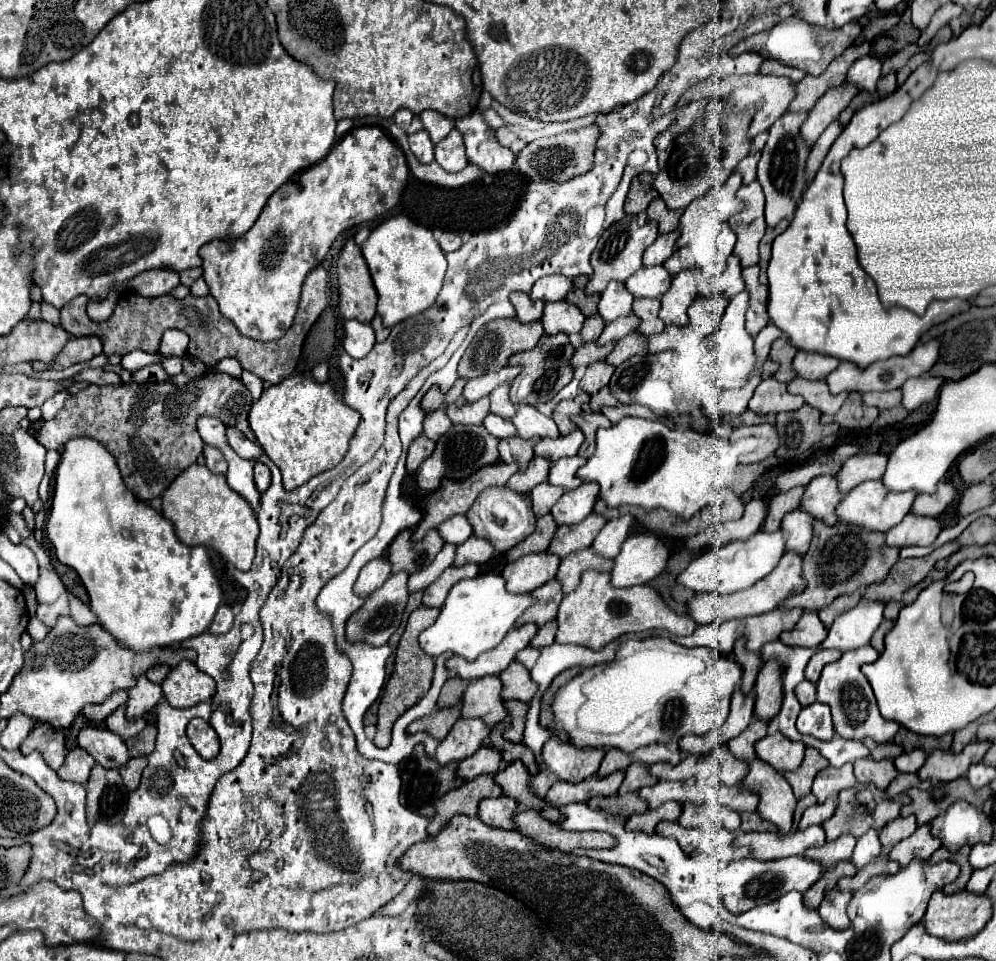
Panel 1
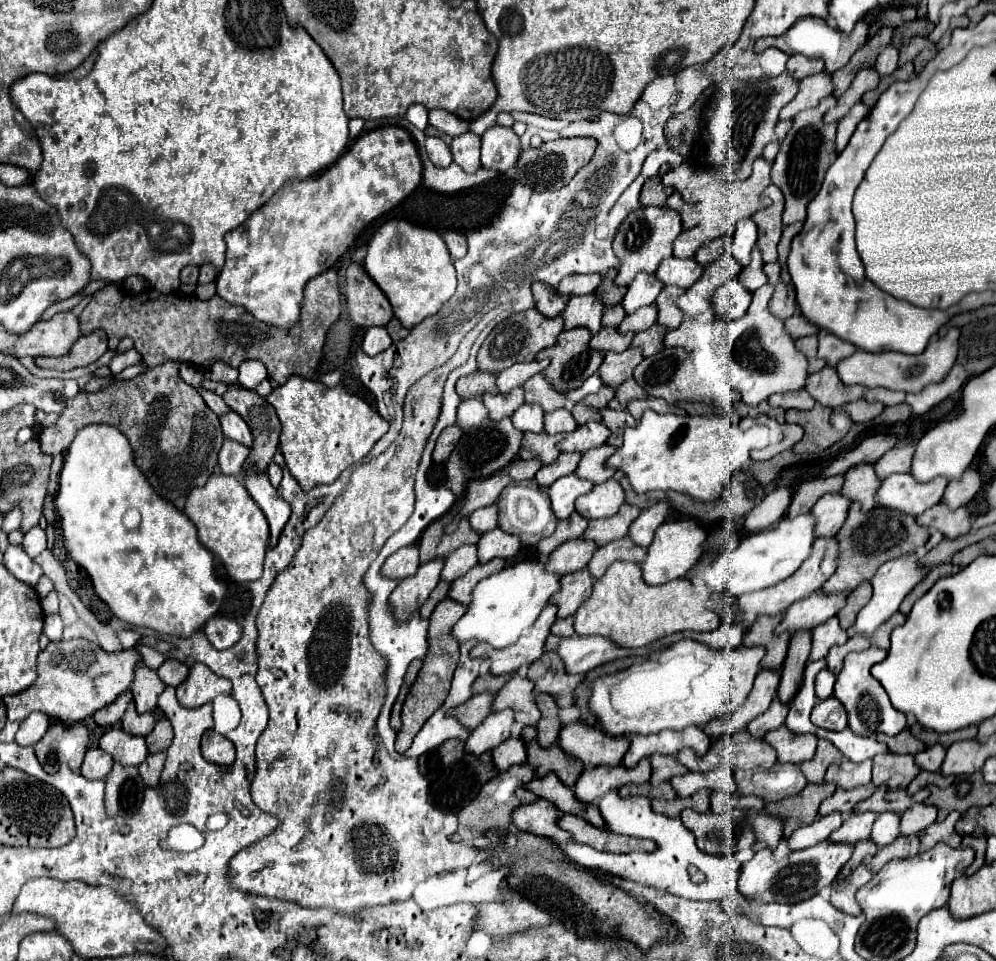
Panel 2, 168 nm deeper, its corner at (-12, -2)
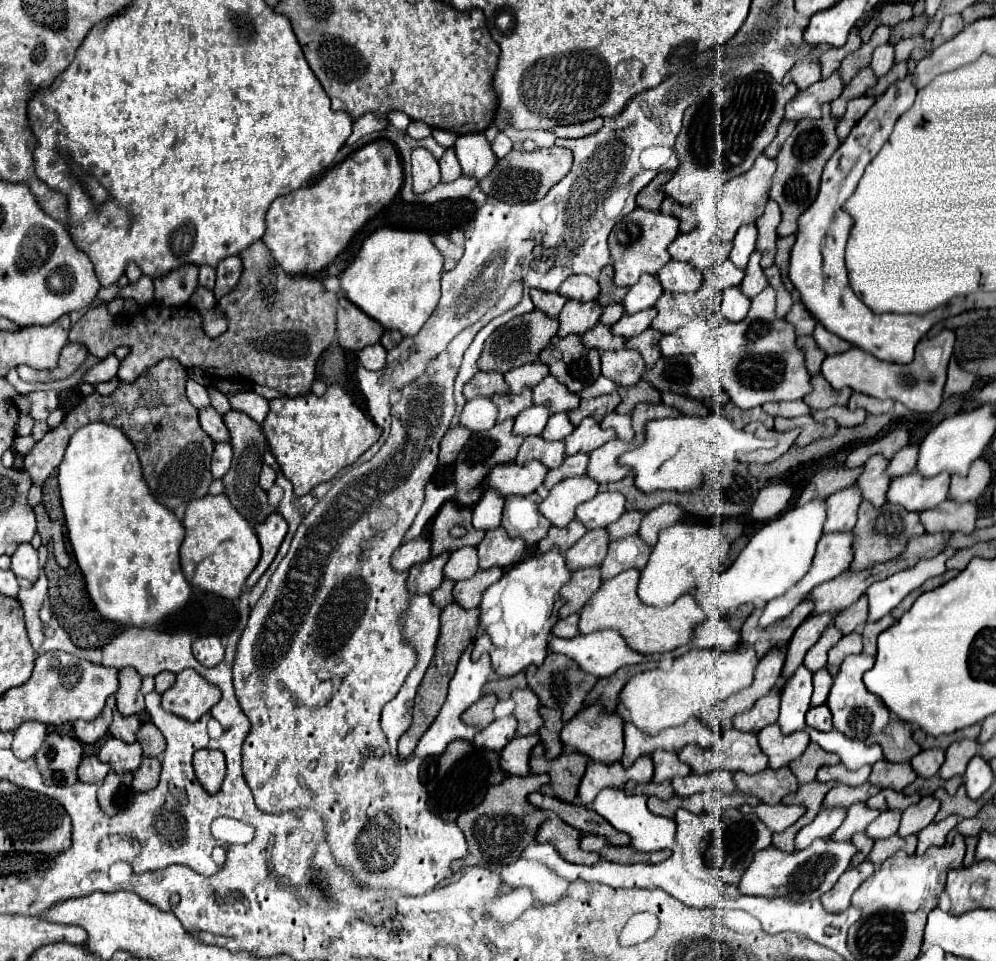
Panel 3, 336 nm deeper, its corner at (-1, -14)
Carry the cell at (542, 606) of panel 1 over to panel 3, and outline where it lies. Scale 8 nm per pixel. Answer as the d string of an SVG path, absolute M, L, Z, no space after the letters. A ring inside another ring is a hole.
M587 567L573 573L569 583L561 589L561 597L565 597L565 605L559 611L559 617L567 617L583 609L589 597L601 587L601 567Z

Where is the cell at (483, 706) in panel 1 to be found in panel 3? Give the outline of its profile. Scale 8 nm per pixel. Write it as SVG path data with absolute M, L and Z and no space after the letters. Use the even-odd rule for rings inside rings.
M527 687L527 689L515 689L513 695L511 695L517 703L515 707L515 717L519 721L519 727L517 727L517 733L519 735L533 735L541 729L543 725L543 719L539 715L539 699L537 695Z

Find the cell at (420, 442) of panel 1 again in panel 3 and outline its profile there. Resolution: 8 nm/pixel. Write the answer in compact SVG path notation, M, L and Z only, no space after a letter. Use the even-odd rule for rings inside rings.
M461 425L451 427L451 429L445 433L443 441L441 441L441 463L443 463L443 465L453 463L453 461L457 459L457 455L461 453L461 449L463 449L463 445L467 443L469 437L471 437L471 429L461 427Z

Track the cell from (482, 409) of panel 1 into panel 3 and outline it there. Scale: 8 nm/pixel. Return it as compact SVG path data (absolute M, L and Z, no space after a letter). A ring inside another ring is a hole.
M525 389L519 395L513 393L503 393L503 395L495 395L493 401L499 407L499 421L505 421L507 417L517 417L523 409L533 405L533 391Z

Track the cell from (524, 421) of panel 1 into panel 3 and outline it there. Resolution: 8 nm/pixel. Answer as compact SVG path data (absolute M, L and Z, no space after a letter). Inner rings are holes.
M553 413L553 415L549 417L549 423L547 423L545 429L543 429L543 439L547 439L547 441L561 441L561 439L565 439L573 429L575 429L575 427L571 425L567 413Z

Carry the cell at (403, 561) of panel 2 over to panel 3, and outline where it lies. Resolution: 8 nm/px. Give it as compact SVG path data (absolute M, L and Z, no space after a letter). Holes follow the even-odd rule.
M417 537L411 541L405 541L395 553L393 553L393 569L405 571L411 569L415 563L423 563L431 557L431 541L427 537Z

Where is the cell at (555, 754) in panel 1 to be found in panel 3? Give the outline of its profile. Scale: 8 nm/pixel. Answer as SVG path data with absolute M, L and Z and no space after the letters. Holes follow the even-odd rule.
M603 705L585 707L569 723L565 723L561 741L565 747L585 753L589 759L597 759L601 763L619 761L623 755L623 719L619 713L607 713Z

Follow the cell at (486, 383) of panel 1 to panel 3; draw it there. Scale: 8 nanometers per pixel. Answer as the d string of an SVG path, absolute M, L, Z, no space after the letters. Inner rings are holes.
M529 363L515 367L513 371L507 371L505 381L509 383L511 393L521 393L527 387L535 387L547 375L549 375L549 367L545 363Z

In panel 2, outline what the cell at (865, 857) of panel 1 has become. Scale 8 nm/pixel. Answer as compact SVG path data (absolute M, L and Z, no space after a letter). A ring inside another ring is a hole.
M884 813L884 815L878 815L876 823L872 825L872 843L882 849L886 847L888 843L892 843L892 839L898 837L898 823L900 823L900 817L898 815L892 815L892 813Z

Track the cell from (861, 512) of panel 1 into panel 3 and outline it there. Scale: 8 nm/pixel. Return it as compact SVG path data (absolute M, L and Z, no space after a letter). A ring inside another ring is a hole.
M917 471L895 477L887 499L891 503L903 505L907 511L925 511L937 507L947 499L951 473L943 471L935 477L923 477Z

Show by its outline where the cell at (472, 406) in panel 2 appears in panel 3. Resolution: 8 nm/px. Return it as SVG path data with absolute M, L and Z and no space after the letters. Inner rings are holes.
M489 397L469 399L461 411L459 423L471 431L489 431L497 423L497 407Z

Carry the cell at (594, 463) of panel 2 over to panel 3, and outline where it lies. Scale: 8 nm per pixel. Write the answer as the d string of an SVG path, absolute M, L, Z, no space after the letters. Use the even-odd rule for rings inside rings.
M619 437L611 439L609 443L601 445L599 449L589 453L589 467L587 467L587 475L591 479L599 479L599 485L607 485L613 481L623 479L629 473L629 467L619 465L619 457L629 451L639 447L639 443L643 443L645 437L637 437L633 441L623 441Z

